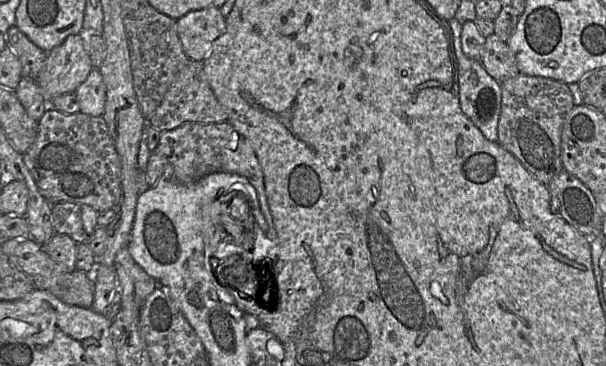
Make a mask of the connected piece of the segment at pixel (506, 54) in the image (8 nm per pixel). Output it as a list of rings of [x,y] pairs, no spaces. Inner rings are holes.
[[[495,33],[485,38],[480,63],[499,84],[519,74],[515,57],[509,46]]]

